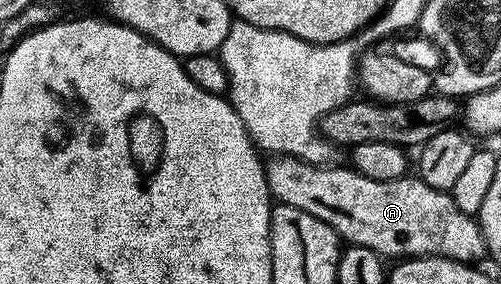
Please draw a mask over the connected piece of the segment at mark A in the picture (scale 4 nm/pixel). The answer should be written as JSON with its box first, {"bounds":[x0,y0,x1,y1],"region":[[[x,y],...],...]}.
{"bounds":[266,154,485,265],"region":[[[273,154],[266,163],[269,192],[273,200],[308,211],[311,215],[332,211],[332,215],[330,214],[332,228],[340,234],[343,240],[358,247],[369,247],[371,251],[377,251],[381,257],[437,255],[443,259],[453,259],[459,263],[473,265],[479,264],[480,258],[485,258],[484,234],[477,216],[462,213],[462,209],[458,209],[458,205],[454,205],[449,192],[434,189],[423,183],[419,177],[372,180],[351,166],[332,166],[307,163],[306,160],[296,159],[292,155]]]}

